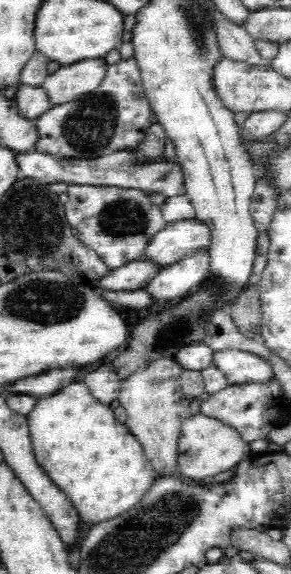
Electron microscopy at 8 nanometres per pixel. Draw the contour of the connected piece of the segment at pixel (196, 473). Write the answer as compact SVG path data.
M199 412L183 421L178 439L178 450L181 475L200 482L202 479L225 472L231 467L235 468L235 465L247 457L248 444L242 440L240 433L227 422Z

